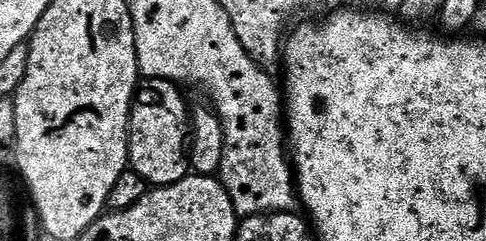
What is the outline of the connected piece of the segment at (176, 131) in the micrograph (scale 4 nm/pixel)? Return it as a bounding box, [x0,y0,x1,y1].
[128,80,190,186]

